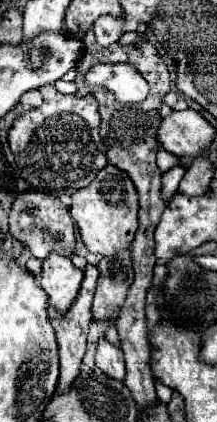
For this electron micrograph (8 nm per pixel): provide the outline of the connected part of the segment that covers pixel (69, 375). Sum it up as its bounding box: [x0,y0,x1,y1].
[48,264,98,394]

